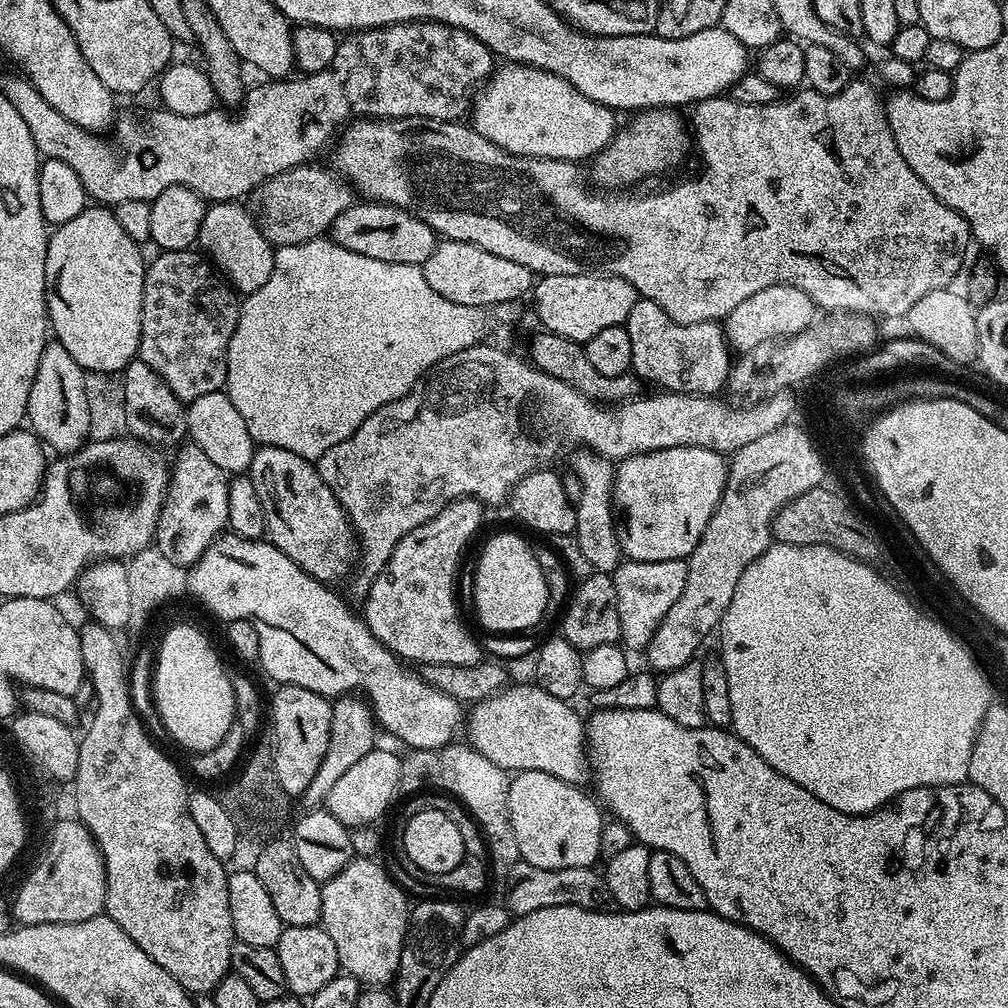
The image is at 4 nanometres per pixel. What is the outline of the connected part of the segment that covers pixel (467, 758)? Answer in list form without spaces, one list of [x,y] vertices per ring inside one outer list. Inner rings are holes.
[[[453,742],[434,750],[414,748],[405,753],[400,761],[402,774],[398,778],[398,793],[416,792],[425,784],[428,788],[441,788],[457,796],[468,807],[469,814],[480,823],[481,830],[488,835],[488,852],[492,855],[491,875],[495,879],[497,876],[500,882],[507,881],[510,870],[522,863],[518,838],[514,838],[514,826],[510,822],[509,773],[490,762],[486,754],[478,754],[476,748],[464,742]]]

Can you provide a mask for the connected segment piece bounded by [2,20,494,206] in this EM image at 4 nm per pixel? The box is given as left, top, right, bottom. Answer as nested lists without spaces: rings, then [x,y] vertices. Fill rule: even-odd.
[[[411,20],[410,22],[402,22],[401,24],[391,24],[385,28],[365,28],[362,32],[345,35],[337,43],[334,62],[330,62],[330,66],[326,66],[326,70],[297,75],[297,80],[292,80],[293,78],[268,78],[263,81],[265,84],[256,84],[253,88],[251,85],[244,93],[244,101],[233,111],[236,112],[233,116],[228,113],[231,111],[225,110],[220,106],[214,106],[206,114],[198,114],[197,116],[169,112],[163,106],[144,108],[141,112],[121,111],[114,120],[116,148],[112,144],[107,144],[103,140],[105,138],[103,135],[95,132],[87,132],[85,128],[74,126],[74,122],[70,122],[70,118],[62,118],[62,114],[58,114],[58,110],[54,110],[54,106],[50,106],[50,102],[46,102],[46,98],[42,98],[42,94],[38,94],[38,90],[23,75],[15,74],[16,76],[6,77],[2,94],[6,98],[10,98],[14,110],[18,110],[18,115],[26,121],[26,126],[30,126],[30,134],[34,138],[34,146],[40,151],[41,157],[66,162],[66,166],[70,166],[70,170],[74,170],[74,174],[78,174],[78,178],[82,178],[82,186],[89,197],[101,205],[114,206],[118,202],[134,202],[135,200],[147,200],[150,202],[154,198],[158,198],[158,194],[162,194],[162,190],[166,190],[170,186],[186,186],[187,188],[192,188],[206,202],[221,202],[239,201],[242,198],[240,196],[244,196],[244,198],[251,197],[256,187],[266,183],[270,178],[274,178],[291,168],[298,168],[301,164],[312,164],[315,161],[315,156],[328,143],[331,145],[337,139],[341,129],[353,118],[397,120],[398,118],[406,118],[407,116],[425,116],[431,120],[459,121],[461,118],[469,115],[478,89],[492,75],[493,71],[494,57],[492,51],[482,42],[478,42],[478,38],[474,38],[466,30],[451,28],[448,24],[439,24],[433,20]]]

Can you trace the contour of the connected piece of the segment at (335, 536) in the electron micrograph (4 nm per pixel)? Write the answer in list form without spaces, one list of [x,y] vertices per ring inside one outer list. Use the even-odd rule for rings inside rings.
[[[260,446],[255,449],[246,475],[258,490],[266,532],[274,547],[323,584],[336,586],[339,580],[353,575],[358,563],[358,537],[344,507],[330,486],[322,482],[313,461],[278,446]]]

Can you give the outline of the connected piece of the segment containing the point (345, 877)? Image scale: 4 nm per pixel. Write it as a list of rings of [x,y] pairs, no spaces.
[[[354,858],[334,878],[323,881],[320,924],[338,949],[340,967],[364,986],[388,986],[395,981],[408,933],[410,900],[372,858]]]

